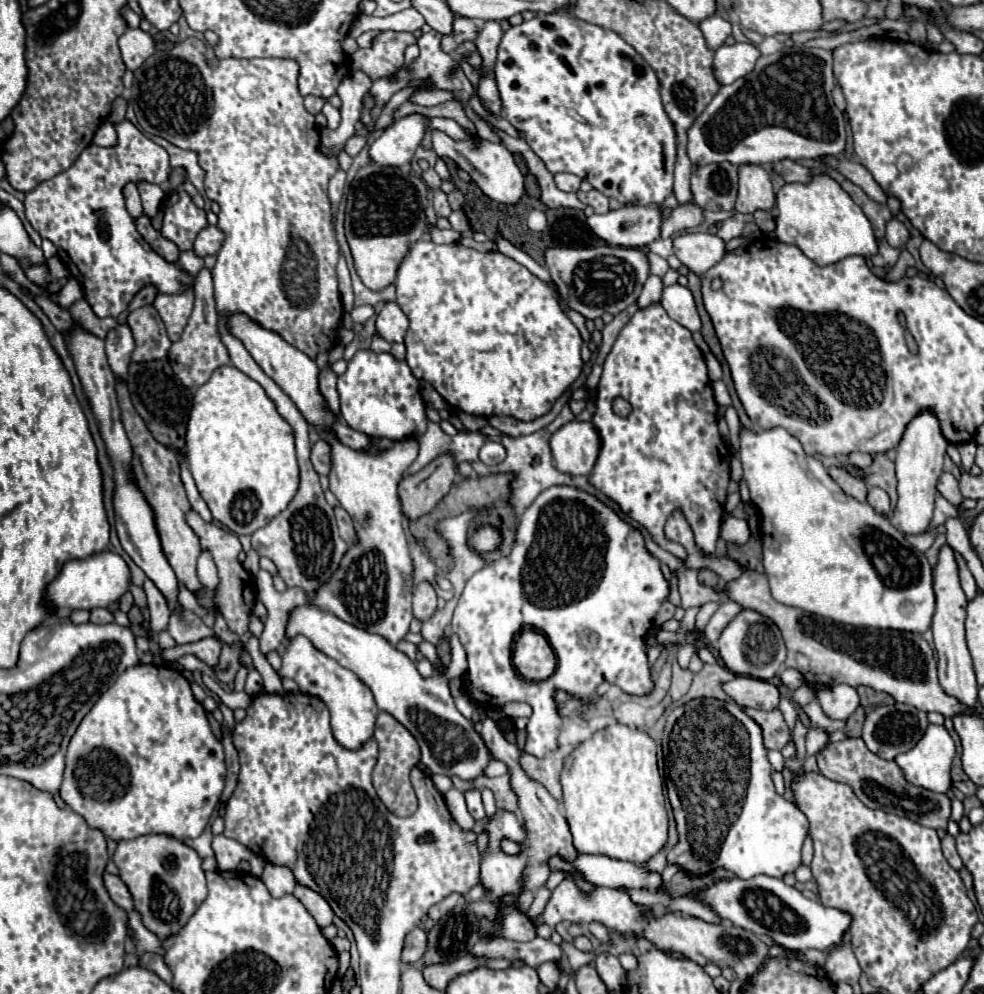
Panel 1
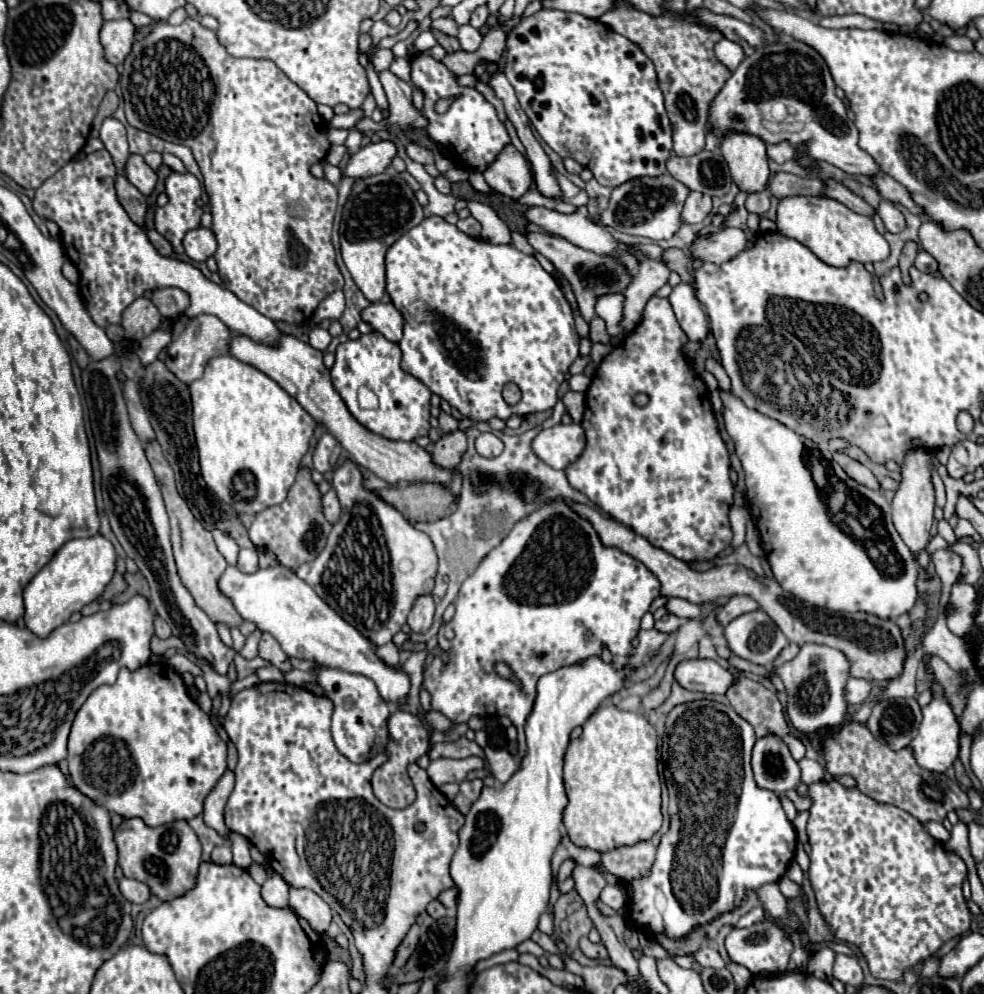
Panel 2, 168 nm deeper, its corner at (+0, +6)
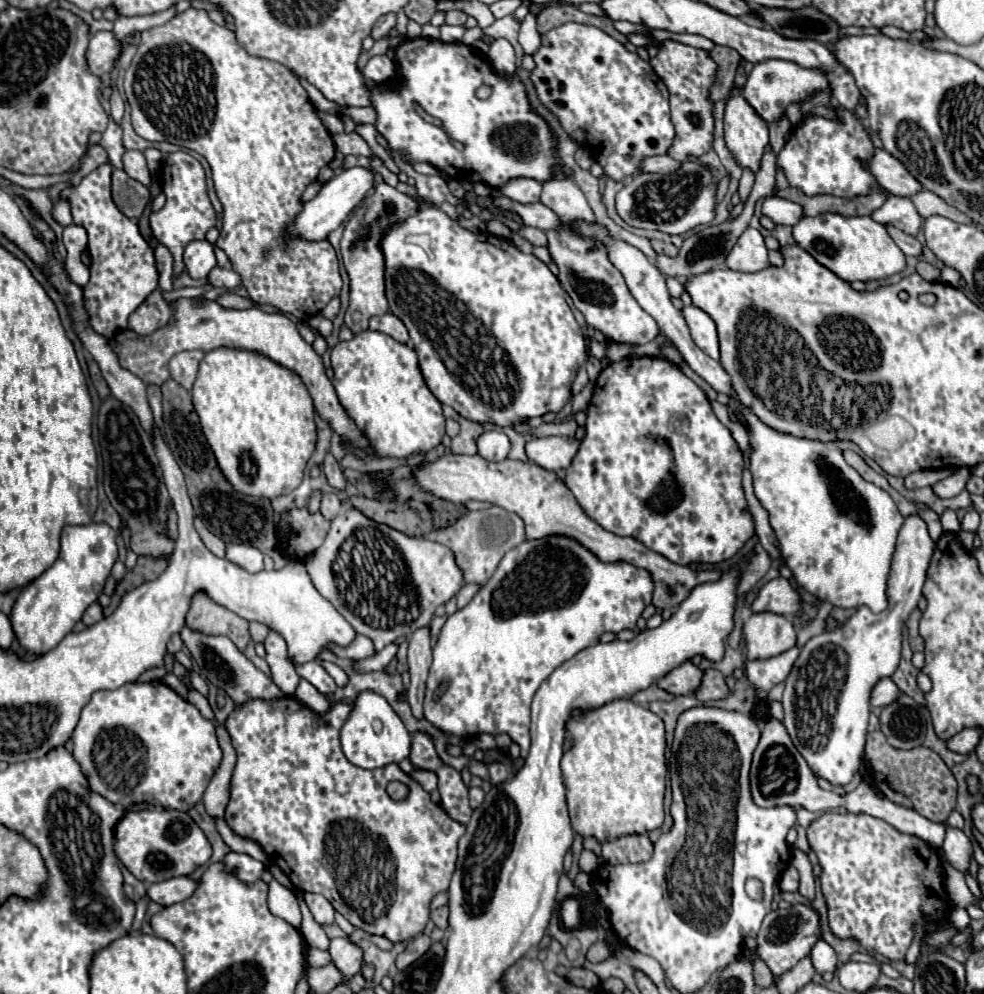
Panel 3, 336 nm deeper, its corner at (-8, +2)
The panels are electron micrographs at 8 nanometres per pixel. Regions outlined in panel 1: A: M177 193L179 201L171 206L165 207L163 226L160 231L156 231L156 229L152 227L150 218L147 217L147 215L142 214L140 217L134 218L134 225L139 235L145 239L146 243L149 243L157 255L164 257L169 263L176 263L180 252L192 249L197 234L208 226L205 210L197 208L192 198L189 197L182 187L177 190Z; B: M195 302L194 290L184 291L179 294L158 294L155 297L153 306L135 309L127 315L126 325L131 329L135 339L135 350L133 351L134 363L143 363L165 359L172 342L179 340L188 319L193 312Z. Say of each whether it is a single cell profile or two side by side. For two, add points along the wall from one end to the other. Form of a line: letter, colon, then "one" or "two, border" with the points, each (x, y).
A: two, border (160, 231), (163, 236), (168, 238), (178, 248), (179, 252)
B: two, border (154, 306), (163, 324), (171, 342)

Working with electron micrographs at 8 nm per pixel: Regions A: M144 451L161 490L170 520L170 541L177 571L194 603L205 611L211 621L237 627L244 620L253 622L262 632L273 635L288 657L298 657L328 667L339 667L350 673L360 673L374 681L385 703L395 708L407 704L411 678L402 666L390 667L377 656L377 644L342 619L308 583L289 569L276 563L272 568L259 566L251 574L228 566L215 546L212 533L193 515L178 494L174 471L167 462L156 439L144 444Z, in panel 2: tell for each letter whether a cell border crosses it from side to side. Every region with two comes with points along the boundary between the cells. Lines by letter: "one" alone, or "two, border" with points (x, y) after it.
A: two, border (227, 565), (218, 578), (217, 585), (230, 598), (234, 608), (243, 620)

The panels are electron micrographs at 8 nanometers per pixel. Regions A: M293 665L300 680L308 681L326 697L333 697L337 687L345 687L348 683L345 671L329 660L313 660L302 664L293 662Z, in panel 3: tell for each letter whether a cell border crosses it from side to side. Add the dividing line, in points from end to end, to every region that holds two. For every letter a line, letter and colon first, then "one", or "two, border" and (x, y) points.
A: two, border (321, 661), (321, 665), (337, 686)

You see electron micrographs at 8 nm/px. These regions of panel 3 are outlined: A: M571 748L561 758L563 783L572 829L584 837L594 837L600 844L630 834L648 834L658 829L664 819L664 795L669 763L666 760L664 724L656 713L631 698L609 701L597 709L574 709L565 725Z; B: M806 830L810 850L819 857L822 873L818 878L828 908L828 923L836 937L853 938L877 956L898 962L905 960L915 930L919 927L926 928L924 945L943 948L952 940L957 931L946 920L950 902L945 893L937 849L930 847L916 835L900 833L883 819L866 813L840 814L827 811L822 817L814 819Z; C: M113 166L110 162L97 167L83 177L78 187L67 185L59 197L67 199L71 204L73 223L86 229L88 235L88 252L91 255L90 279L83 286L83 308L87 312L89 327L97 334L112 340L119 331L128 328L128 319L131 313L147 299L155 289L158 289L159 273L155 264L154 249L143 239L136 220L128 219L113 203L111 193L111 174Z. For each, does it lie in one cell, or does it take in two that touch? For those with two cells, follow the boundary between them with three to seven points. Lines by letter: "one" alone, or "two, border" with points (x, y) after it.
A: one
B: one
C: one

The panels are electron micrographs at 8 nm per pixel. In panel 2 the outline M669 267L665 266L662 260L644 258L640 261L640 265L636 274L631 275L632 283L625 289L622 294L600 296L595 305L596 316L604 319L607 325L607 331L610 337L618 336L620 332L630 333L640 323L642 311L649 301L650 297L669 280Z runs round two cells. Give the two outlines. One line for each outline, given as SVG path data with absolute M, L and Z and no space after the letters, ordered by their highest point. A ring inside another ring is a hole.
M644 258L636 274L631 275L632 283L625 289L624 307L620 328L623 333L630 333L640 323L642 311L650 297L669 280L669 267L662 260Z
M614 294L600 296L595 305L596 316L604 319L610 337L622 332L620 322L624 307L624 295Z

